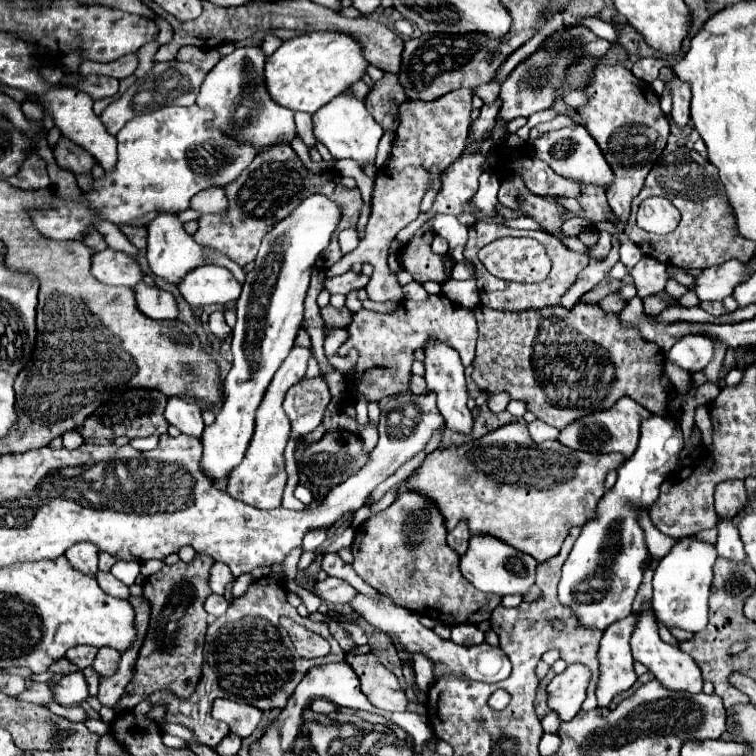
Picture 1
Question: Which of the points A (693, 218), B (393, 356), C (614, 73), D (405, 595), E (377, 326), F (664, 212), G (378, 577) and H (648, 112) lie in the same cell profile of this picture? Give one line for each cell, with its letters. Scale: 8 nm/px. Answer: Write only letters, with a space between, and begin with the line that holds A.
A
B E
C H
D G
F

